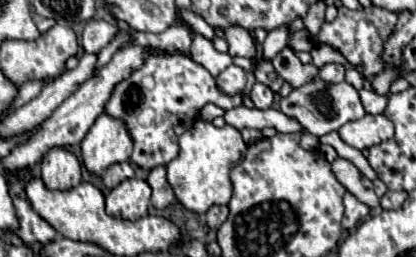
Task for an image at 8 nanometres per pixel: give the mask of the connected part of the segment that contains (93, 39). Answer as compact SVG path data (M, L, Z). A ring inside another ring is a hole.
M87 21L85 29L83 29L83 49L85 53L97 53L101 47L109 45L109 41L115 37L117 33L117 25L115 23L107 23L107 21Z

